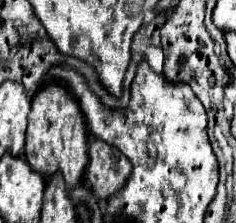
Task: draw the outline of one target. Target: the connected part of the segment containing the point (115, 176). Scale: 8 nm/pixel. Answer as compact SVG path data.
M94 139L90 143L88 157L90 161L84 173L84 181L102 199L114 195L132 171L130 161L120 153L120 149L104 143L102 139Z

